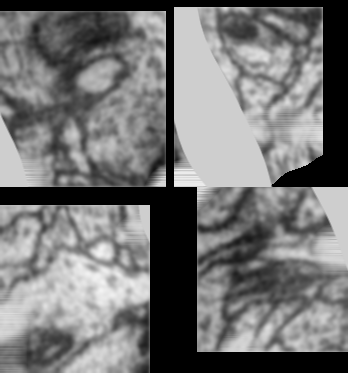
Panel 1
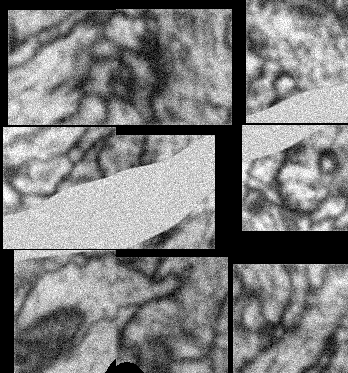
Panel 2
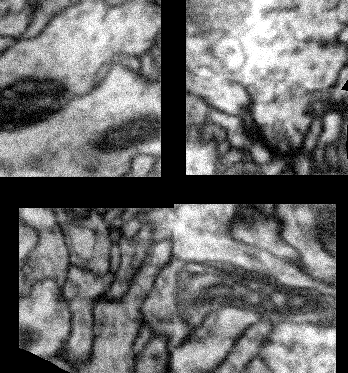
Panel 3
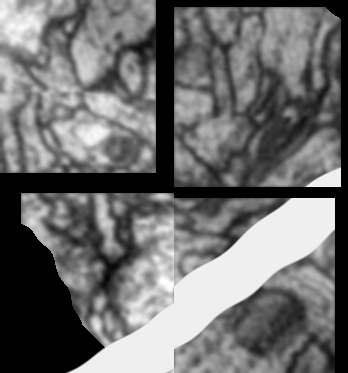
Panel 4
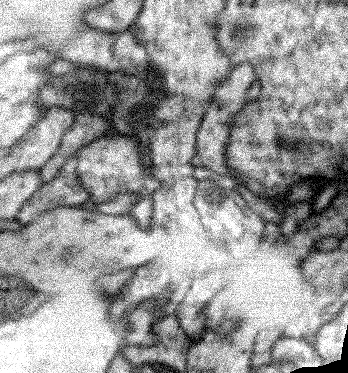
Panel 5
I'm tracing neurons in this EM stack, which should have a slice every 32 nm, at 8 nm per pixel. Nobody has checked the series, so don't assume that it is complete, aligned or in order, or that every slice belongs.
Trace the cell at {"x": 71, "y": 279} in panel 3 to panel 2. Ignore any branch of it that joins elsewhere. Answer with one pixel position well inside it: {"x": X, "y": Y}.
{"x": 247, "y": 334}

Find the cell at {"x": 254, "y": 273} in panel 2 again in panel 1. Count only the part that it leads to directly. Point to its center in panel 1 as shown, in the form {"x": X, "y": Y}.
{"x": 264, "y": 55}

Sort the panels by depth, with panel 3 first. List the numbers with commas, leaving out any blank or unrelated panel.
3, 4, 1, 5, 2

